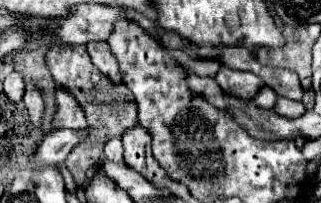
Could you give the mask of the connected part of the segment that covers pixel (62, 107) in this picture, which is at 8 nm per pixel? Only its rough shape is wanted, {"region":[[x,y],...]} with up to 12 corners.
{"region":[[57,88],[55,128],[85,128],[85,112]]}

